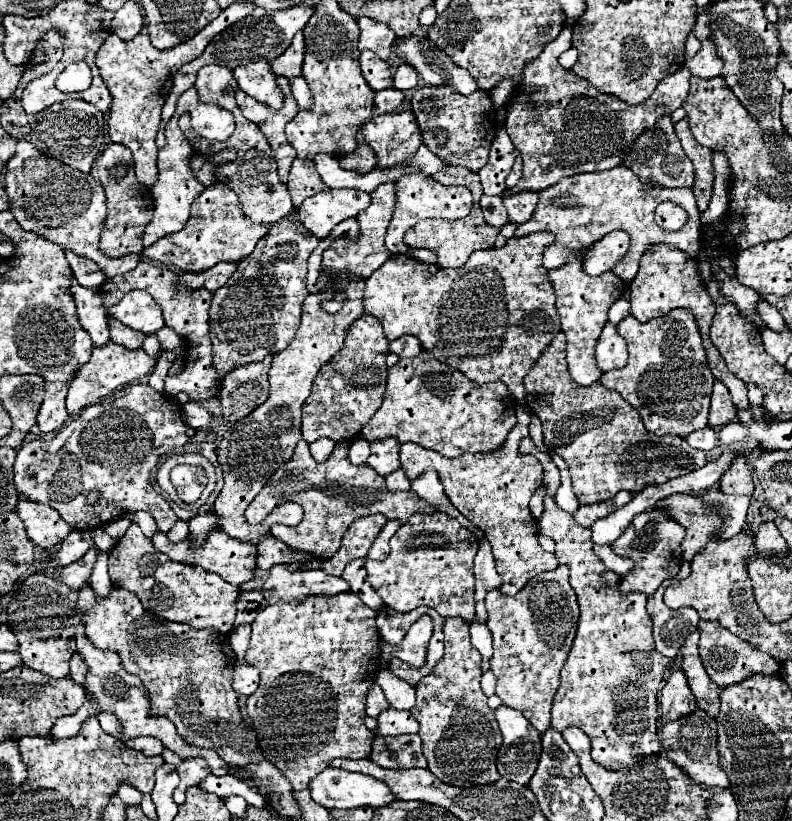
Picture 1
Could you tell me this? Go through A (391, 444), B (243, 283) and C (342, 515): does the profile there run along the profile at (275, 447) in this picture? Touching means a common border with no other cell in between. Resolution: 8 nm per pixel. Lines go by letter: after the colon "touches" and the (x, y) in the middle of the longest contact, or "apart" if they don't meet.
A: apart
B: touches (296, 330)
C: touches (285, 523)

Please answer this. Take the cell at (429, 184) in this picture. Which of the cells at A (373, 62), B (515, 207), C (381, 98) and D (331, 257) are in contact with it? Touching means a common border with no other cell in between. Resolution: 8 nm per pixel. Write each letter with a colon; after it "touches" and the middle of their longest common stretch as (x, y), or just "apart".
A: apart
B: apart
C: apart
D: touches (389, 221)

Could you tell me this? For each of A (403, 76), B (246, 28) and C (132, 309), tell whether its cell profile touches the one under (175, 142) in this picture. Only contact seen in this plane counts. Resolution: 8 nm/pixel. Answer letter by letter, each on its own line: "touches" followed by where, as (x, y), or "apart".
A: apart
B: touches (176, 102)
C: apart

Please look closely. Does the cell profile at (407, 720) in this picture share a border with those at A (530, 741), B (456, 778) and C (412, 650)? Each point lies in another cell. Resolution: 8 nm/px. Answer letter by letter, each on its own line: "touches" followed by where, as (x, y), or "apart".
A: apart
B: touches (416, 721)
C: apart

